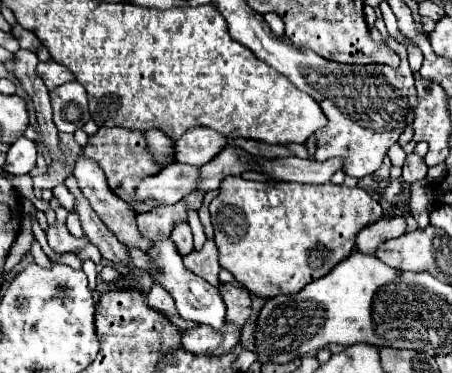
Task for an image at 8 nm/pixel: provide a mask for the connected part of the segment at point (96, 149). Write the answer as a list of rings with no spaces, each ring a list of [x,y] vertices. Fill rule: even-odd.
[[[101,127],[93,137],[89,137],[89,143],[83,149],[85,157],[97,161],[101,169],[105,171],[105,177],[109,181],[109,187],[125,201],[133,199],[133,191],[139,185],[139,181],[147,175],[153,175],[159,171],[159,167],[153,163],[147,143],[143,139],[141,131],[129,131],[123,127]]]

